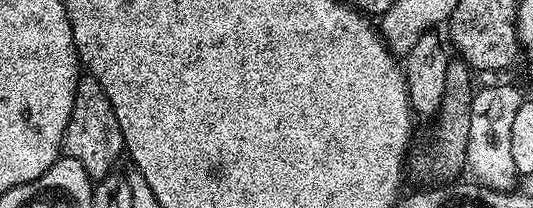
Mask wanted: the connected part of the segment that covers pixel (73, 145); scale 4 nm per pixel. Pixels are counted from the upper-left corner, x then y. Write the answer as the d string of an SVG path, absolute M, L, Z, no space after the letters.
M81 74L74 93L74 109L70 109L70 121L64 134L63 154L67 158L79 161L82 169L99 181L113 174L120 155L125 154L122 129L118 129L118 117L114 117L114 105L110 105L110 97L106 97L106 89L98 85L92 75Z

